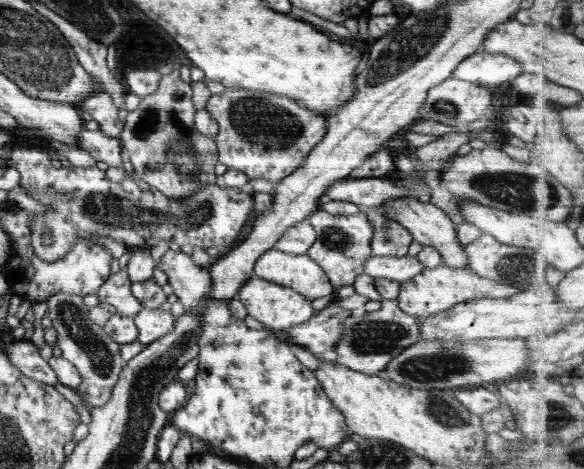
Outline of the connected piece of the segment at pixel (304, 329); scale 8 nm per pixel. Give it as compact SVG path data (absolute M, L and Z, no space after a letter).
M338 299L316 312L306 322L294 325L282 336L287 342L304 347L321 361L334 362L334 349L342 338L345 320L353 314L338 305Z

